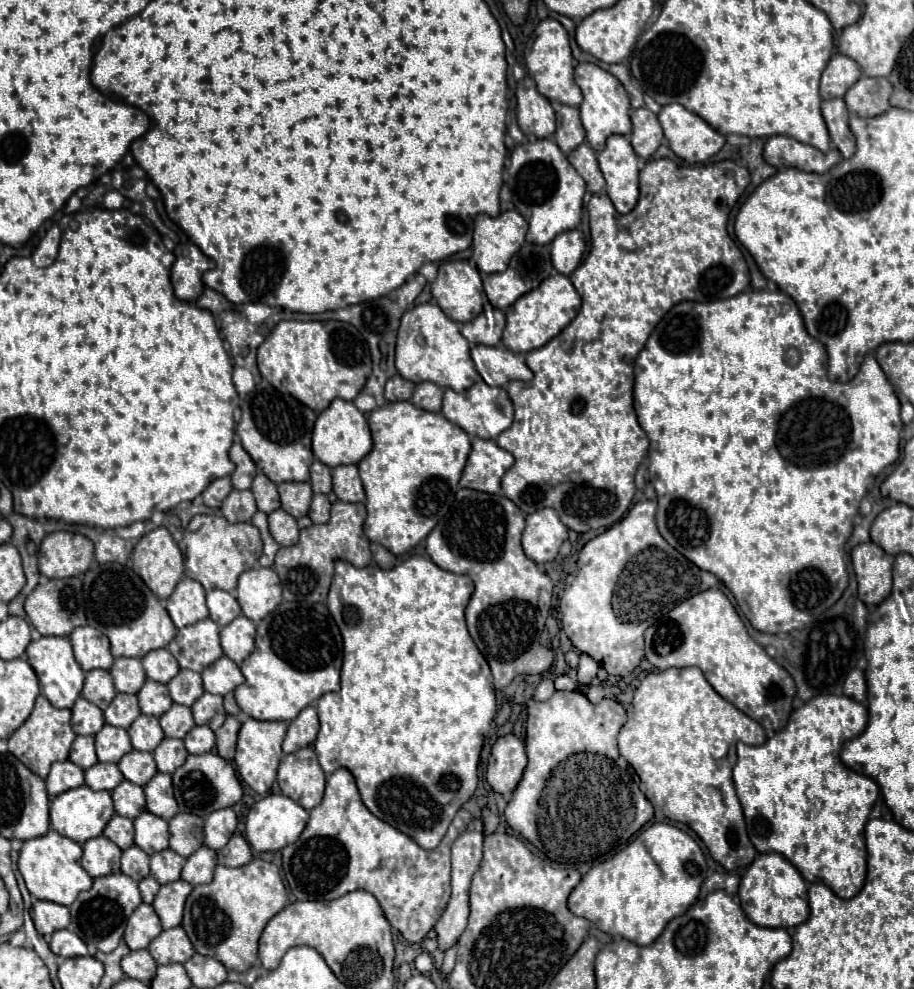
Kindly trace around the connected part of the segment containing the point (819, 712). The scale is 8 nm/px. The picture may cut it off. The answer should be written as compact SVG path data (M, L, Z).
M817 695L811 701L807 701L803 707L795 709L791 713L791 719L787 723L785 729L777 731L775 737L767 739L763 745L747 745L747 743L739 743L737 745L737 763L733 767L733 781L735 781L735 789L737 789L737 797L743 805L743 813L745 813L745 823L747 823L747 831L749 831L749 839L755 845L755 849L759 853L767 853L767 851L775 851L781 853L783 857L791 859L791 863L795 863L795 867L801 871L801 875L805 877L805 881L815 883L815 881L823 881L827 883L827 887L839 895L841 899L851 899L853 895L857 895L865 883L865 875L867 875L867 847L865 847L865 825L869 821L869 811L873 807L873 803L879 797L879 785L875 779L855 773L853 769L845 767L839 759L839 751L845 745L845 741L857 737L867 725L867 709L857 703L855 699L847 697L847 695Z

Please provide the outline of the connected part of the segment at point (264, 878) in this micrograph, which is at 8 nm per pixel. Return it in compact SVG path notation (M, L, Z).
M253 859L243 867L215 867L215 877L207 885L193 887L185 903L183 927L197 953L219 959L227 969L247 971L257 959L257 941L267 921L287 905L287 889L279 869L263 859Z

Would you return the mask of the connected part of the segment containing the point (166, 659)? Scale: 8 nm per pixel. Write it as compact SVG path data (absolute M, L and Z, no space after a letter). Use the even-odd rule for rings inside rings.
M167 649L149 651L143 657L143 667L147 677L159 683L169 683L179 673L179 663Z

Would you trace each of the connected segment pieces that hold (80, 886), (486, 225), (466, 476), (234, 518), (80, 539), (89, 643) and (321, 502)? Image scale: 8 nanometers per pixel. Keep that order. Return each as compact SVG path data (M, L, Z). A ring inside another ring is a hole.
M49 831L43 837L35 837L25 841L19 855L19 871L25 879L29 893L41 901L53 901L69 907L81 891L87 891L93 885L93 877L81 867L83 849L79 843L59 835L57 831Z
M505 211L499 217L477 215L473 231L473 255L477 269L481 273L501 273L507 269L509 259L517 253L525 242L527 221L519 215L519 211Z
M471 437L471 445L473 449L459 485L483 493L497 493L503 473L515 463L513 455L501 449L493 439Z
M233 489L221 505L221 513L229 523L249 523L255 515L255 497L251 491Z
M55 531L39 545L39 571L49 579L81 575L93 561L93 541L81 533Z
M77 627L71 635L71 645L75 651L75 659L81 665L83 671L91 669L111 669L113 665L113 655L111 655L111 645L109 639L97 631L95 627Z
M315 495L313 503L311 503L311 511L309 517L313 523L327 523L329 521L329 511L331 511L331 503L327 499L327 495Z

